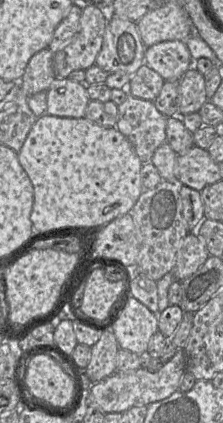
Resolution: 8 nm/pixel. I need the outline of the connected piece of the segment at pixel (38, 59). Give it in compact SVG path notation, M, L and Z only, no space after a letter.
M45 48L30 58L19 81L19 86L27 97L47 91L56 79L53 56L54 53Z

